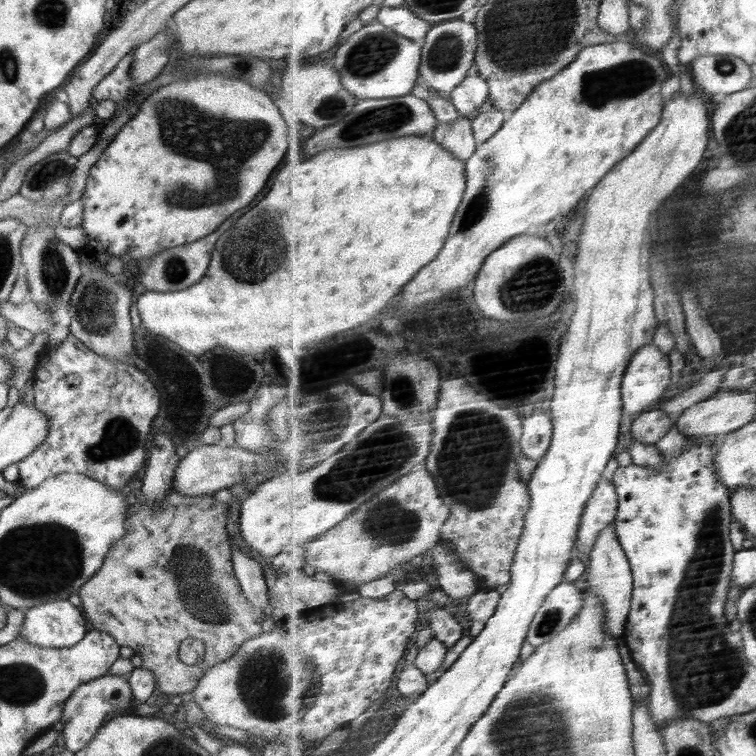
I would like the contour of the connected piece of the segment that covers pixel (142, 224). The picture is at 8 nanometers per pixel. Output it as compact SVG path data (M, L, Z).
M224 74L196 76L196 78L188 78L184 82L182 80L180 82L172 82L172 84L162 86L162 88L154 91L140 104L138 112L119 128L112 141L108 143L106 149L102 151L98 160L90 168L85 190L81 196L82 205L84 205L81 226L86 234L85 249L93 255L97 252L108 252L108 254L120 257L124 263L131 258L138 262L146 257L152 257L163 250L194 242L214 232L230 214L234 214L236 210L244 208L246 204L250 204L256 198L256 194L264 188L268 176L282 162L286 150L292 150L292 148L300 150L304 145L307 137L304 132L308 131L302 130L304 125L300 120L293 122L286 119L280 109L281 106L276 99L275 93L272 96L268 96L268 92L254 88L254 86L250 86L244 80L238 80L238 78L232 78L232 76L224 76Z

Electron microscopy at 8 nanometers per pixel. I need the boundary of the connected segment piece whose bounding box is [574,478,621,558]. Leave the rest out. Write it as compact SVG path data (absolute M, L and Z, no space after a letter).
M603 478L586 508L574 558L593 554L601 534L617 522L620 509L617 486Z

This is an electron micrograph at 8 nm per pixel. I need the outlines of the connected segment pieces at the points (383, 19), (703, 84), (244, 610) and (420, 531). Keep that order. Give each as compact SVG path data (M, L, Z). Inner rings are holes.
M406 4L383 7L376 20L415 41L424 40L434 25L433 22L418 16Z
M709 55L690 65L696 87L710 94L731 95L750 87L754 78L752 65L735 55Z
M176 491L168 494L160 506L131 505L126 512L126 534L112 546L98 572L76 592L82 600L80 609L92 620L96 630L110 634L119 646L128 646L141 656L142 667L155 674L161 696L192 693L210 666L224 662L243 642L262 633L262 621L270 617L242 596L234 576L231 544L226 532L228 510L228 503L215 500L213 495L182 495ZM185 638L198 638L204 643L205 655L201 663L188 665L178 658L180 642Z
M422 466L310 543L306 552L308 570L328 572L336 578L336 583L354 582L359 586L386 577L390 570L412 562L428 550L434 551L451 516L452 508L442 498L437 480L426 466Z

